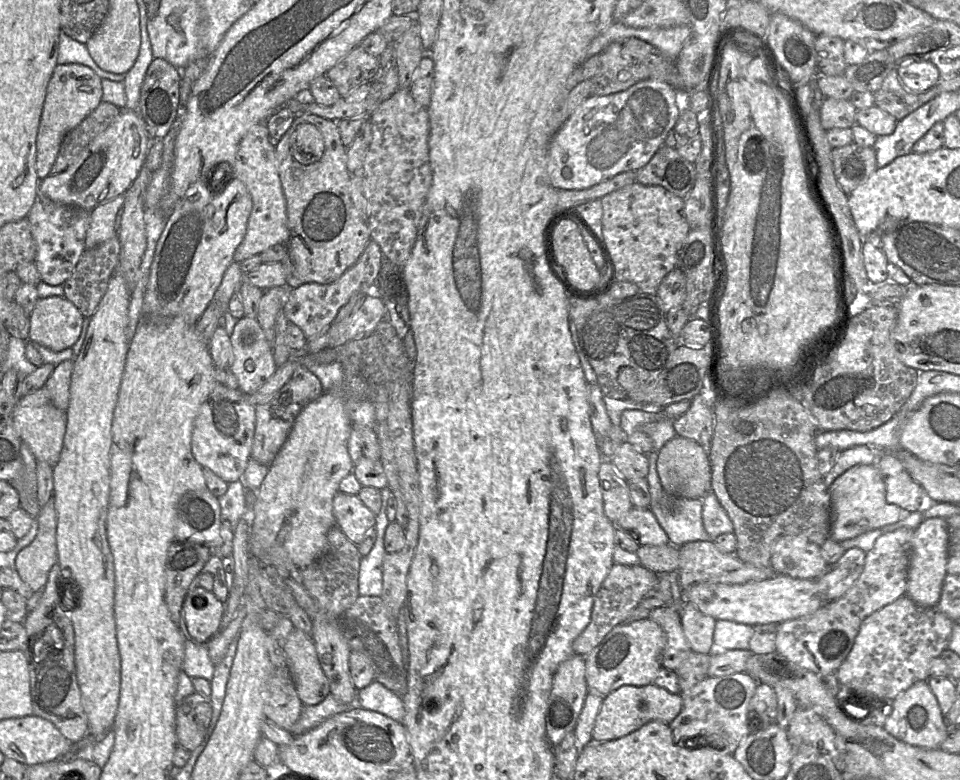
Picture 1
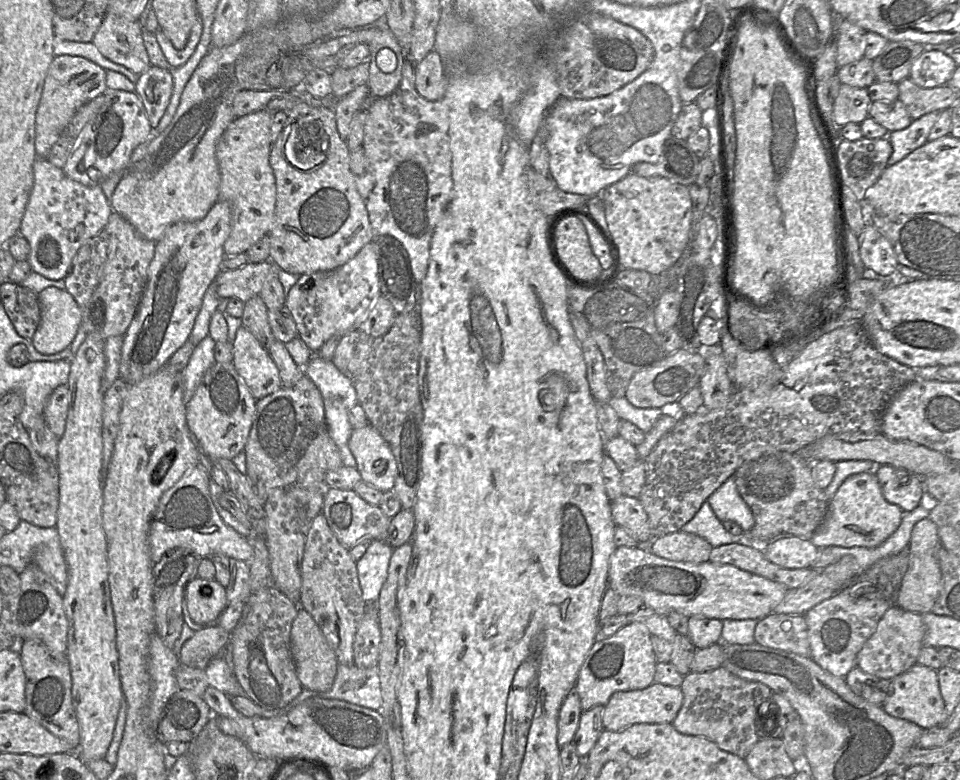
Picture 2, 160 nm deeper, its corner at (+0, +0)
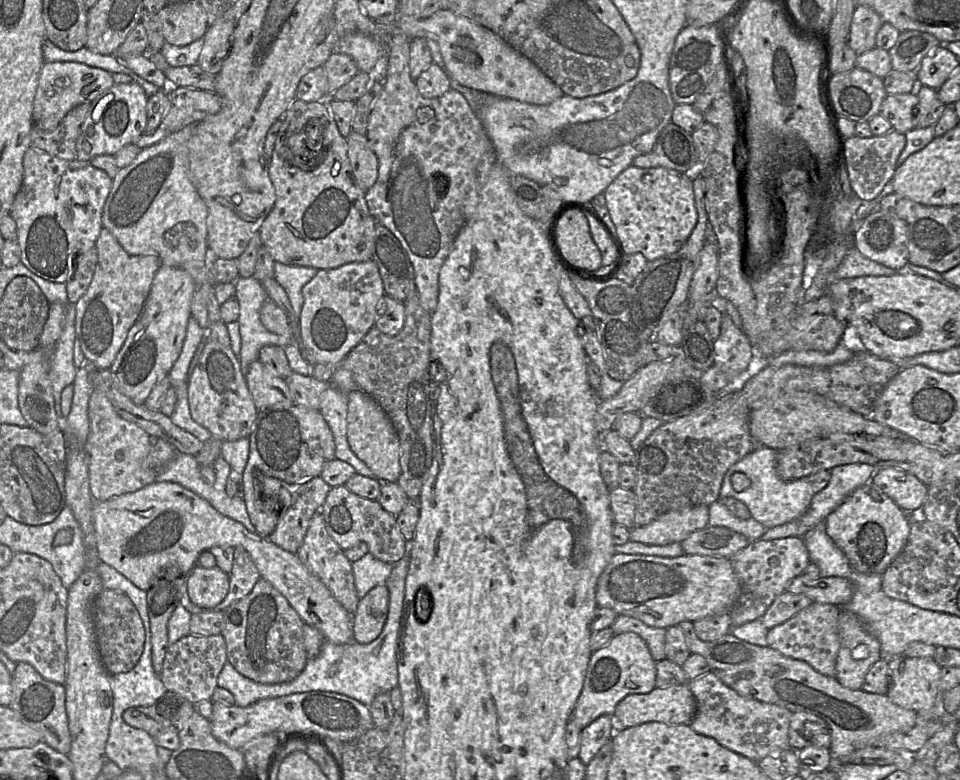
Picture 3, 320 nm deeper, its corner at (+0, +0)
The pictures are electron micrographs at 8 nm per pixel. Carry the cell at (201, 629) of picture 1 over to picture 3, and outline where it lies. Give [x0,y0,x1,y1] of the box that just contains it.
[185,565,229,610]

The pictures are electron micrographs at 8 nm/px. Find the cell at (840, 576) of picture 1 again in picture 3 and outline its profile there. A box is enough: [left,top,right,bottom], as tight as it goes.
[760,591,812,629]

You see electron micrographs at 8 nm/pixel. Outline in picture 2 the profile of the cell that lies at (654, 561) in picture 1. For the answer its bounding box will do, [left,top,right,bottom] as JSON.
[650,531,713,563]

